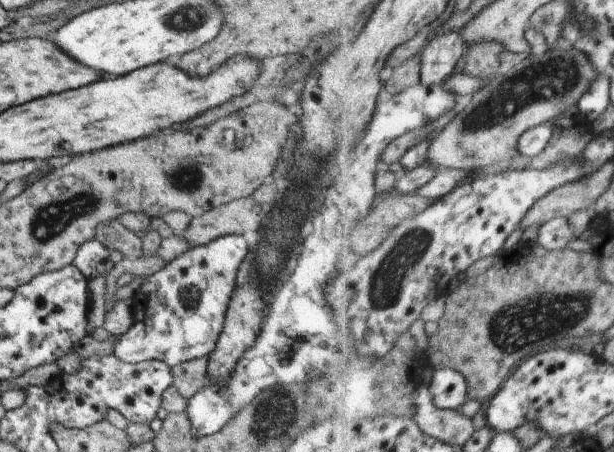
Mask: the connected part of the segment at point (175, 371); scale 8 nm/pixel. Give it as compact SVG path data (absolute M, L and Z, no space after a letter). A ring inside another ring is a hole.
M205 356L170 368L173 376L172 385L186 400L190 400L200 389L209 384L206 370L208 361L208 356Z

